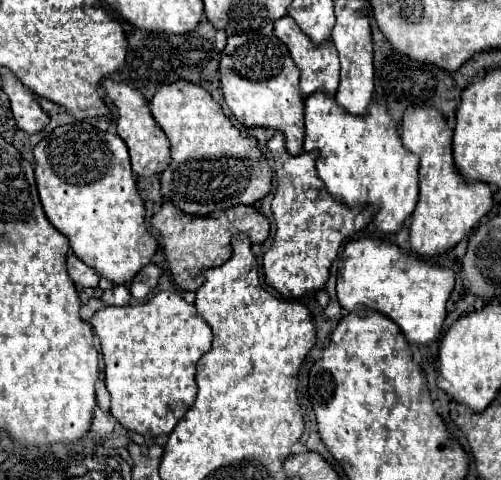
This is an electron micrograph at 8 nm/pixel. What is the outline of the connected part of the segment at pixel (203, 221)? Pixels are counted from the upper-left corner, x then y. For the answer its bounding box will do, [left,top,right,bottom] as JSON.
[152,203,270,292]

